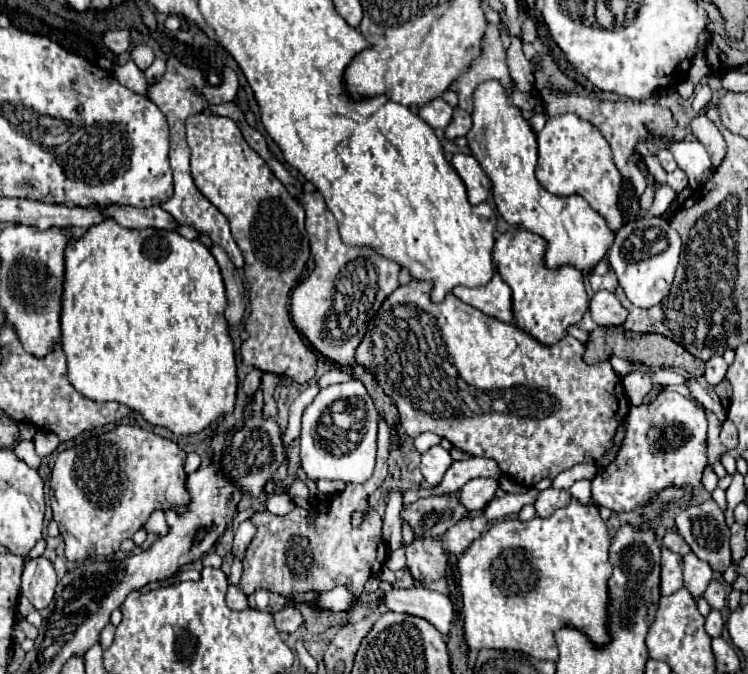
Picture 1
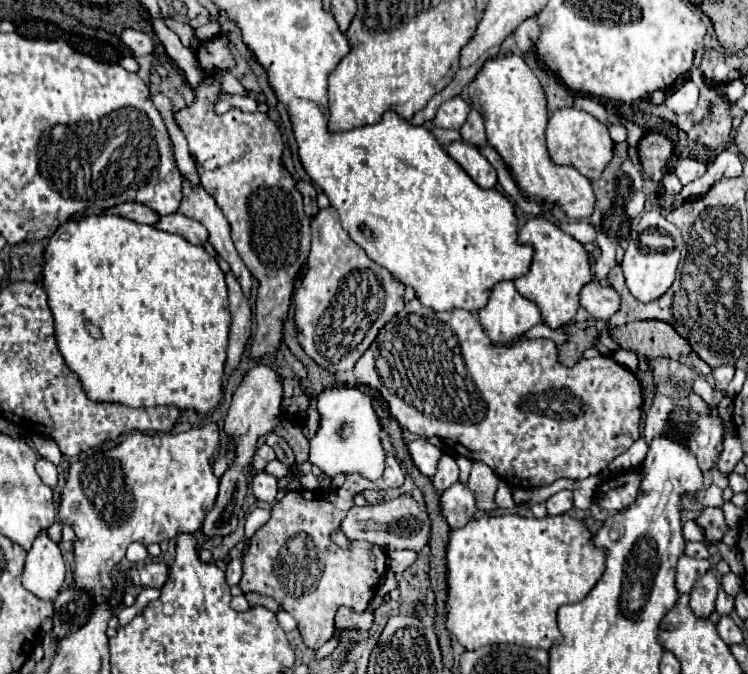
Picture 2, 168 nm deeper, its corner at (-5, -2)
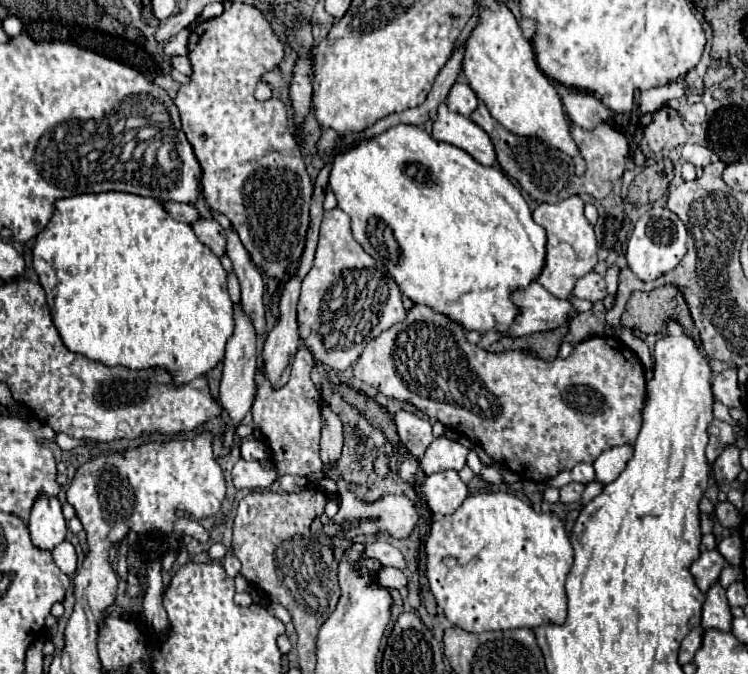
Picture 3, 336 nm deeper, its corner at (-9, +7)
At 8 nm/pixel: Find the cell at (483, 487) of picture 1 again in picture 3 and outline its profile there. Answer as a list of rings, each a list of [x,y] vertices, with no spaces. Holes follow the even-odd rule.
[[[442,471],[426,477],[422,493],[432,513],[442,517],[460,507],[460,503],[468,497],[468,487],[464,481],[460,481],[456,471]]]

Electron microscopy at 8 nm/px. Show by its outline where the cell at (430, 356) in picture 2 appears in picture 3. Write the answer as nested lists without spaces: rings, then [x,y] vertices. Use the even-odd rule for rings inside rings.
[[[412,305],[412,309],[408,309],[408,317],[402,323],[392,325],[390,329],[386,329],[384,333],[380,333],[376,339],[372,339],[360,359],[354,363],[354,377],[372,385],[374,389],[378,389],[380,393],[384,393],[386,397],[392,397],[396,401],[402,403],[410,403],[414,405],[418,411],[422,411],[424,415],[428,415],[434,421],[440,421],[444,427],[452,429],[454,433],[460,433],[464,437],[468,437],[472,443],[476,443],[478,447],[482,447],[492,459],[496,459],[498,463],[504,463],[504,467],[512,473],[516,473],[520,479],[528,479],[528,481],[536,481],[536,483],[546,483],[548,479],[556,477],[560,471],[568,471],[578,463],[594,463],[604,451],[618,447],[618,445],[634,445],[634,439],[638,437],[638,431],[642,427],[642,409],[644,409],[644,401],[646,401],[646,379],[644,379],[644,367],[640,363],[640,359],[636,357],[636,353],[626,347],[622,343],[622,339],[606,335],[606,337],[592,337],[582,341],[566,359],[554,359],[554,361],[544,361],[542,357],[538,357],[534,351],[530,349],[516,349],[516,351],[502,351],[502,353],[490,353],[478,345],[468,343],[466,339],[466,329],[452,321],[450,317],[434,311],[428,305]]]

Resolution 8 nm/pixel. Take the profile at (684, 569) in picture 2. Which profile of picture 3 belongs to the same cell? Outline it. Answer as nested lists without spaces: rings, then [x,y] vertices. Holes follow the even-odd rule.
[[[716,549],[700,553],[700,557],[692,563],[690,573],[692,573],[692,577],[694,577],[694,581],[702,593],[706,593],[708,587],[718,581],[724,565],[726,565],[726,561]]]

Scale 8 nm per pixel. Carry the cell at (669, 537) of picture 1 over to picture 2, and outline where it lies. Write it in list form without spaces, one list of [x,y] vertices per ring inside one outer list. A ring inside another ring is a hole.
[[[686,542],[684,554],[692,558],[708,558],[708,548],[702,542]]]

